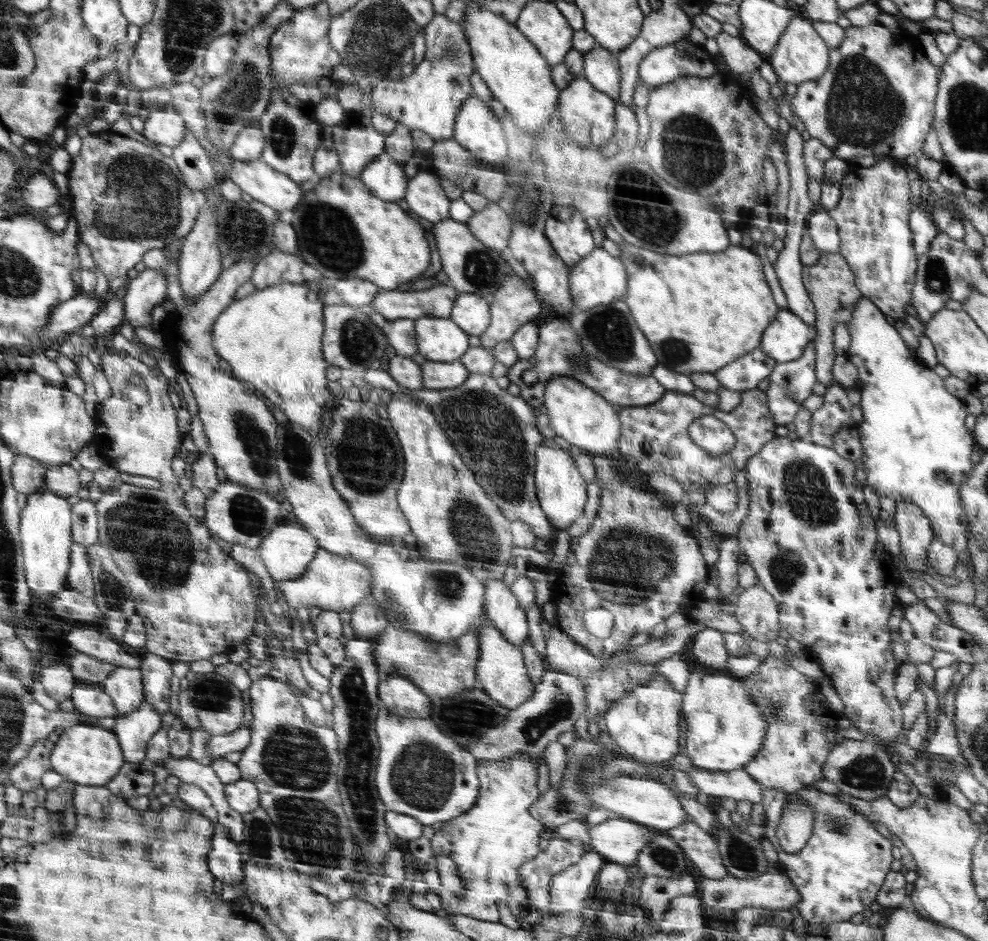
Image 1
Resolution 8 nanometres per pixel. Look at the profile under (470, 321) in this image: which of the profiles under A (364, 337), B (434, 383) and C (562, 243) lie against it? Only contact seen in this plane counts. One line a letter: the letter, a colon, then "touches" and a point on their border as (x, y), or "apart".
A: apart
B: apart
C: apart

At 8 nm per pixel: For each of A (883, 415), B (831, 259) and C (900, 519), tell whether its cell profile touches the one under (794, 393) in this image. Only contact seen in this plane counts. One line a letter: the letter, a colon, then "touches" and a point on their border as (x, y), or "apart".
A: apart
B: touches (814, 360)
C: apart

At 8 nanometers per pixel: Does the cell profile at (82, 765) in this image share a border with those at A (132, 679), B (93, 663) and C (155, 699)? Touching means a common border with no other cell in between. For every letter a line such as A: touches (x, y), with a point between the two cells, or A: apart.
A: apart
B: apart
C: apart

